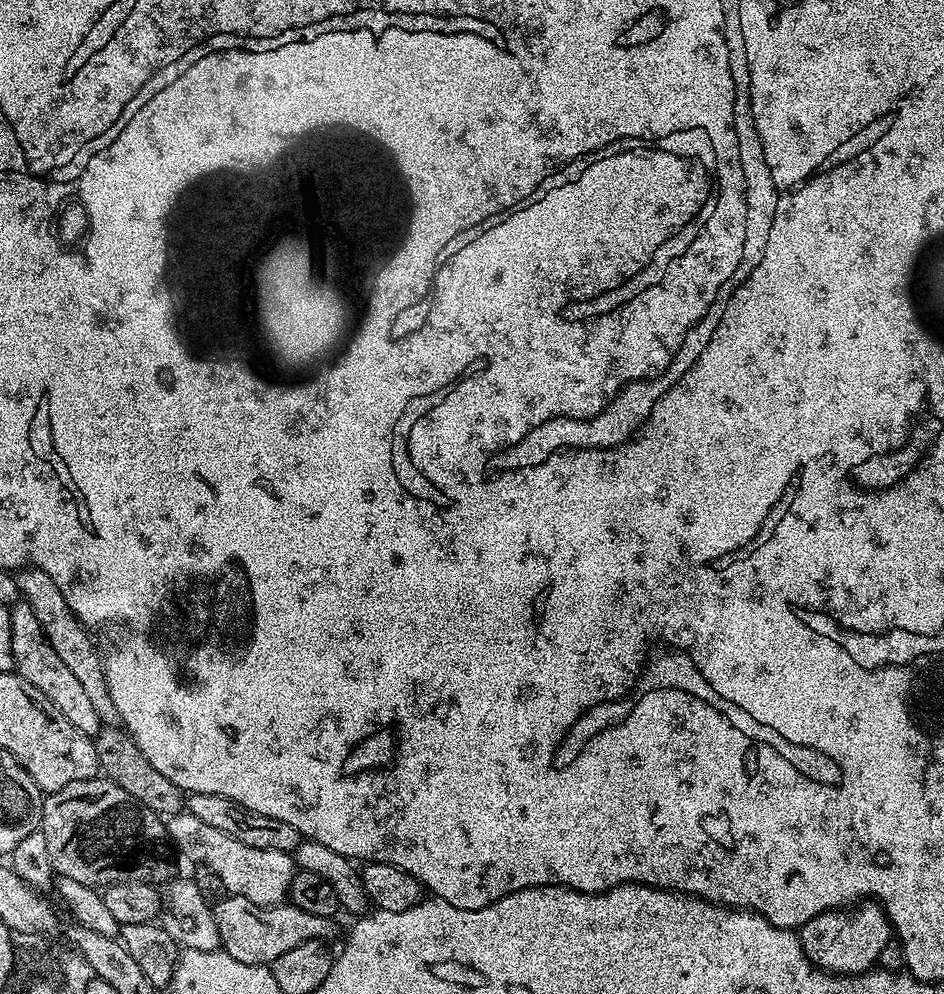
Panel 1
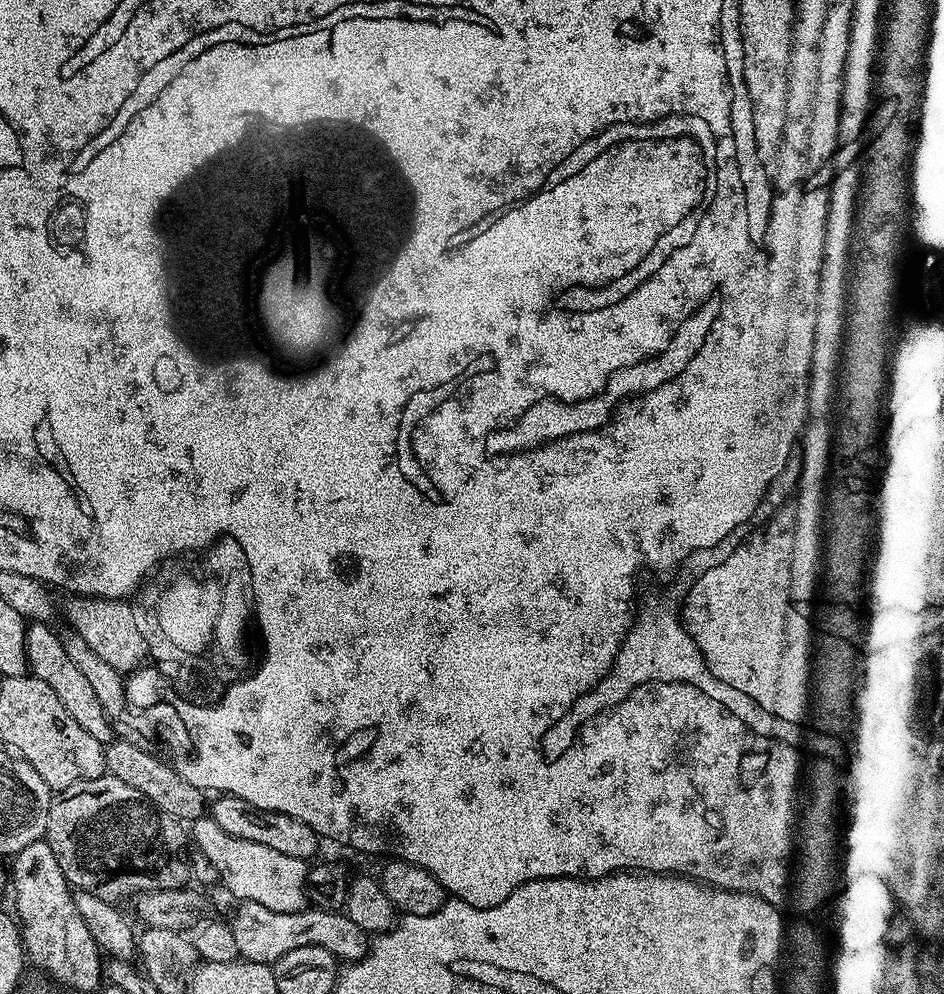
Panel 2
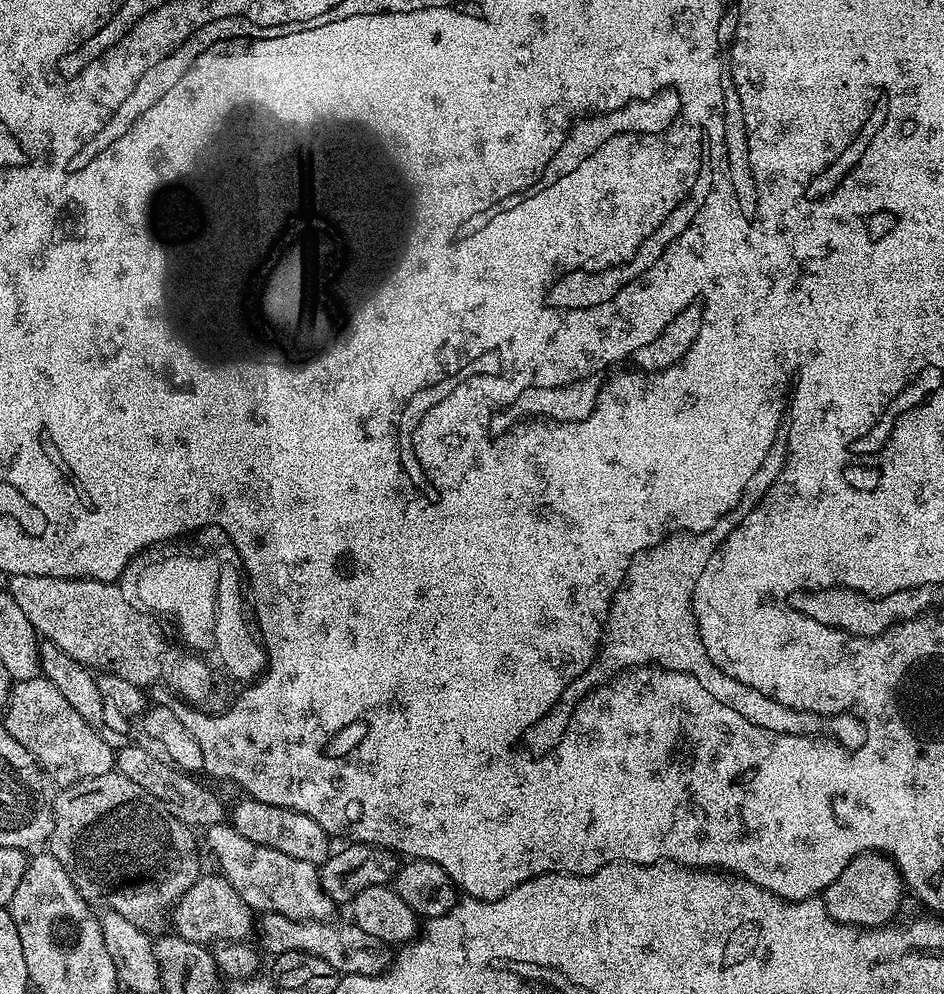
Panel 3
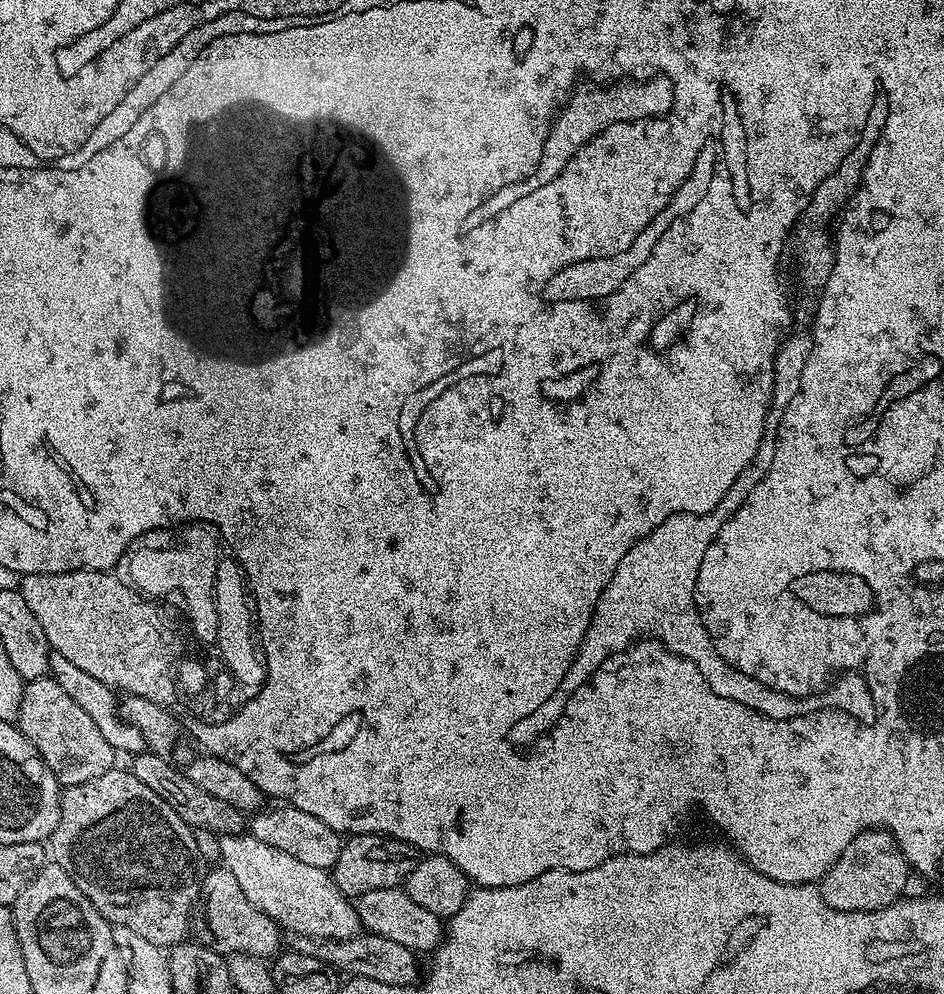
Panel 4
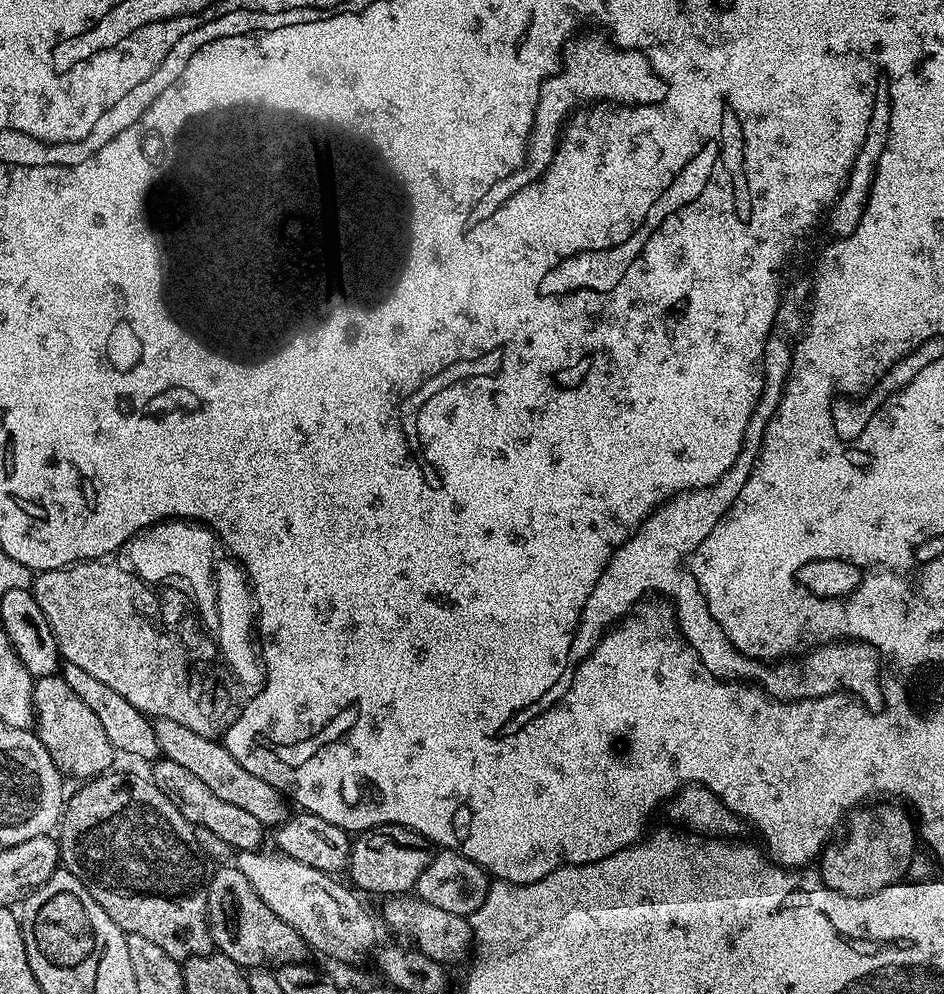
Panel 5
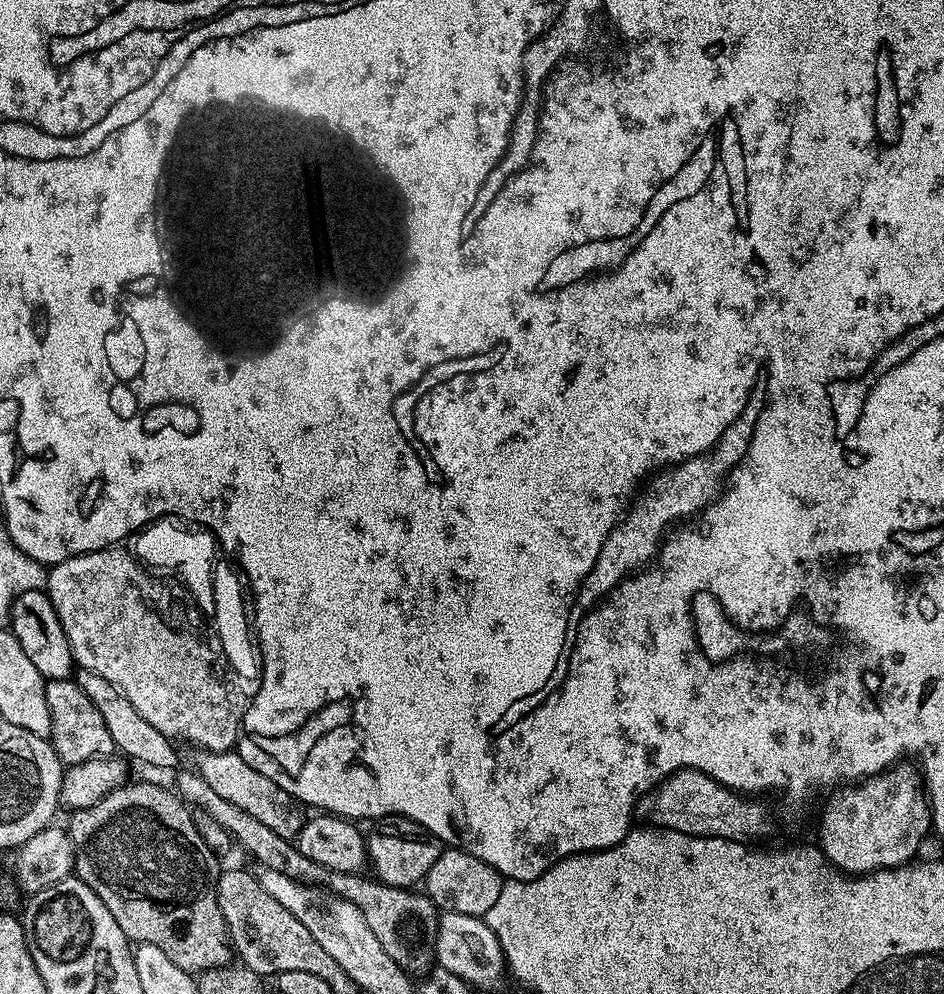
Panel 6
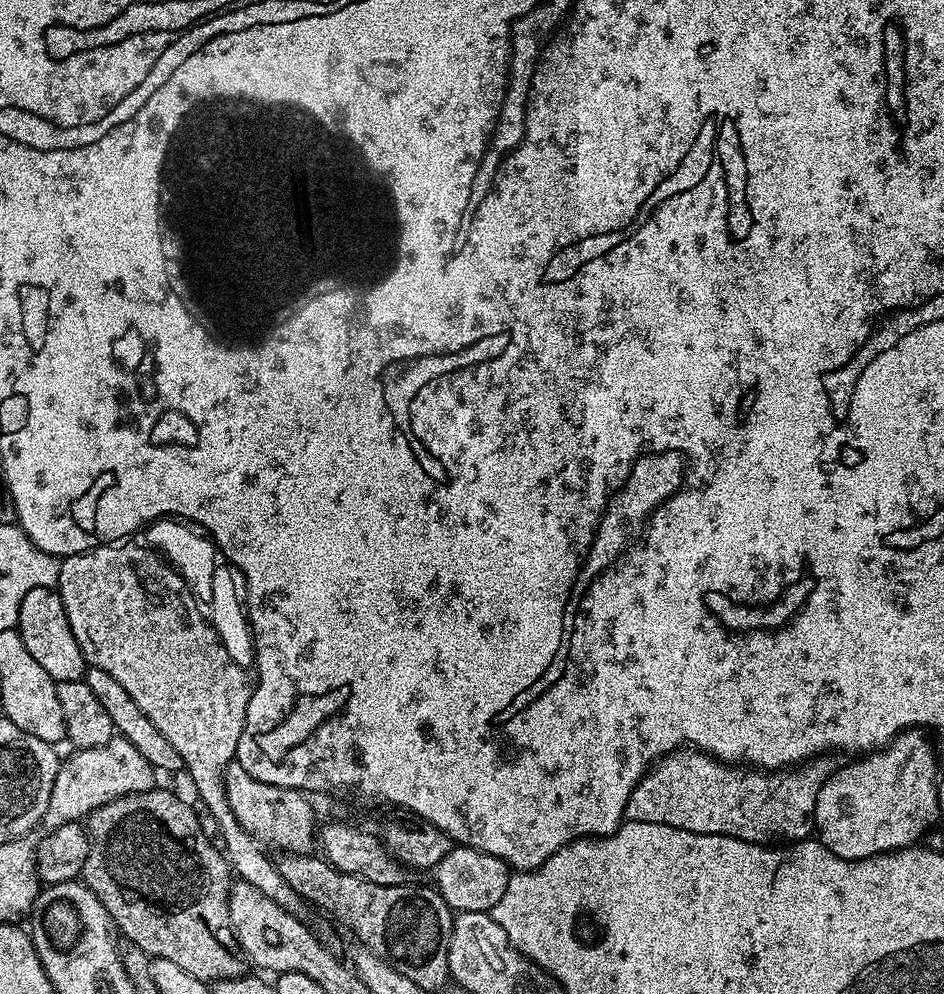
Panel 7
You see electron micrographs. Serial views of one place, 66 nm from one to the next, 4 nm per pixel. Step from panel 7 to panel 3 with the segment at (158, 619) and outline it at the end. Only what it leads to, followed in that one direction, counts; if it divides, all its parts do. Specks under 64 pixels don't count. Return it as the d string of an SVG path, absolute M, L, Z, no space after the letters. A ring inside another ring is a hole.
M18 574L17 576L8 576L6 582L6 591L18 602L18 607L26 618L36 627L37 633L47 643L58 646L58 650L66 650L70 658L77 660L79 664L84 665L89 670L99 670L104 674L111 674L122 678L120 670L120 660L132 660L128 658L124 650L128 650L128 628L136 628L135 612L127 608L124 600L121 600L121 594L108 588L101 580L67 580L66 578L50 578L49 576L35 576L34 574Z

